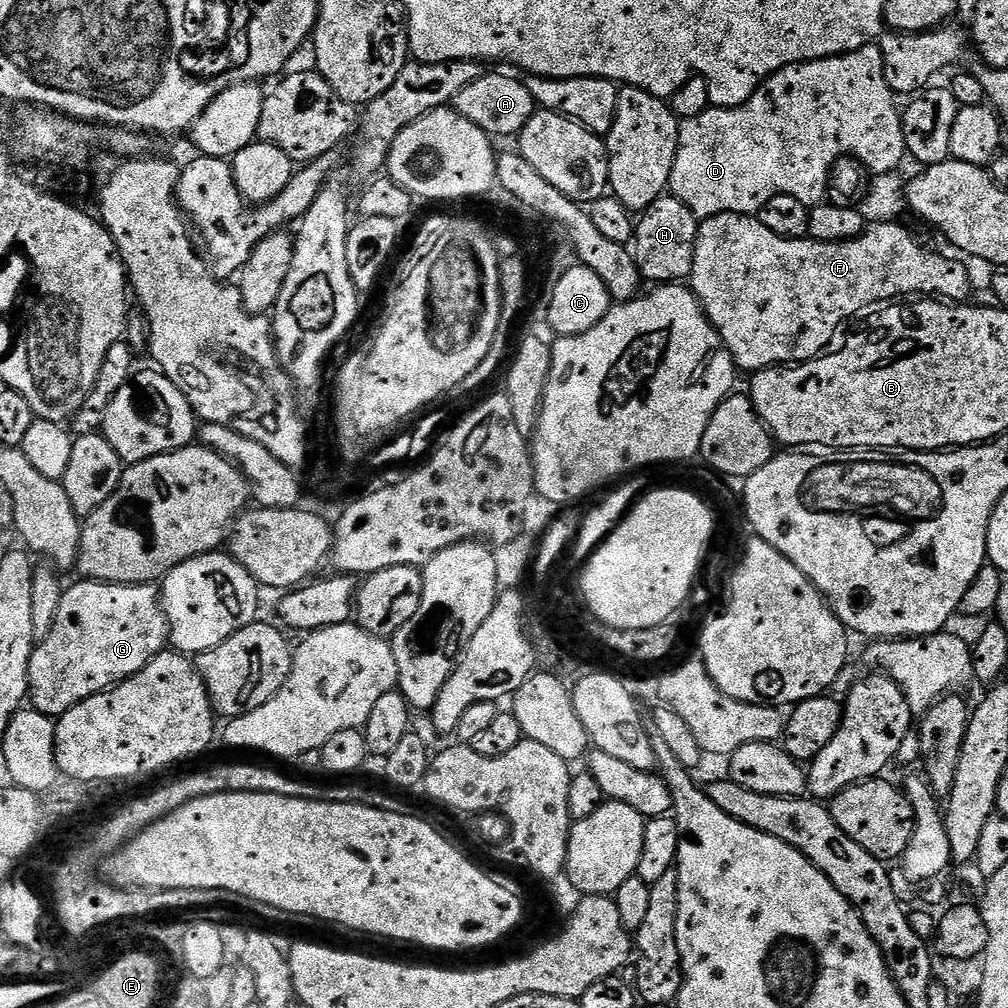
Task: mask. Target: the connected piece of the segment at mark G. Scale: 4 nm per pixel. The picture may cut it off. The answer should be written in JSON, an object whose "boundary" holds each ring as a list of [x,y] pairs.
{"boundary":[[[87,578],[68,584],[60,600],[50,634],[32,650],[28,667],[28,696],[31,707],[58,718],[78,702],[99,692],[106,692],[126,678],[138,674],[169,643],[168,619],[160,605],[160,593],[152,584],[109,584]]]}

